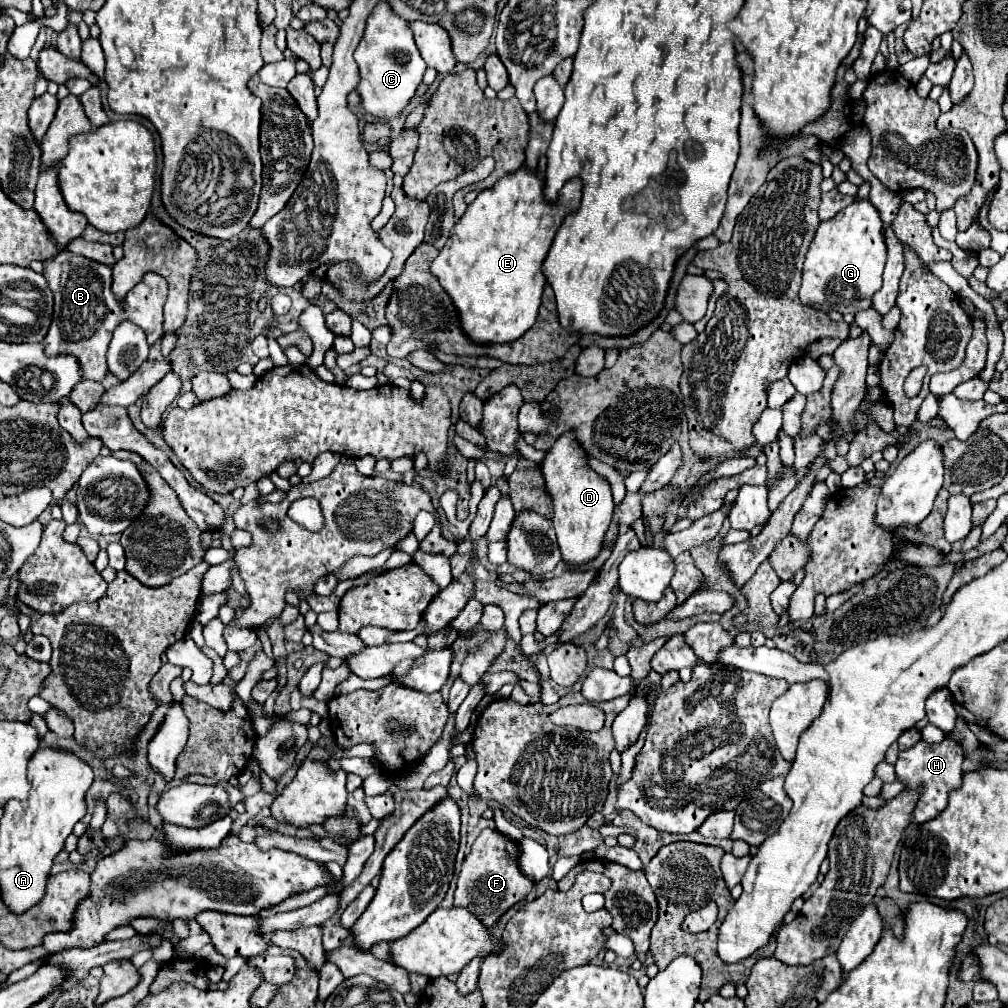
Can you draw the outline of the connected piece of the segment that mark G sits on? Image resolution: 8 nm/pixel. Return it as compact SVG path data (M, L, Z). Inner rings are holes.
M856 200L840 214L820 222L816 236L806 254L802 270L800 300L824 312L856 314L872 306L872 296L882 288L886 264L886 244L882 218L870 200Z

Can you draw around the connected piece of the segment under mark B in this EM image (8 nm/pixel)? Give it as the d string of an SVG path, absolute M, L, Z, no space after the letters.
M62 250L52 262L44 262L44 278L54 294L54 318L48 336L42 342L44 350L48 350L48 354L72 354L80 358L80 366L84 366L84 380L100 382L108 374L104 354L108 350L108 342L112 340L114 328L122 320L140 324L150 344L162 338L162 308L166 302L168 284L158 274L146 274L142 282L136 284L122 302L118 302L110 290L110 266L100 266Z

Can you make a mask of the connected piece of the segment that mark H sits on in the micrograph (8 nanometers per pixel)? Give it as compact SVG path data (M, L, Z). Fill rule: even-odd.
M948 738L940 744L928 744L922 740L916 746L912 746L910 750L904 750L898 754L898 760L894 764L896 778L906 786L924 788L924 794L920 796L920 800L914 808L916 824L924 824L924 822L936 818L948 804L948 792L962 786L962 760L964 760L964 752L962 752L960 744L956 744Z

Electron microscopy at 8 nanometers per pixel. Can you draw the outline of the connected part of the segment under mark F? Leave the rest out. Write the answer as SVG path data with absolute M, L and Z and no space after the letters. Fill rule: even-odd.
M484 830L472 844L472 852L462 864L458 878L458 888L454 894L454 906L468 908L476 918L480 918L488 928L516 902L524 900L532 890L534 882L526 878L518 868L518 844L498 830Z

